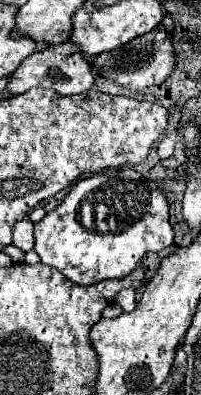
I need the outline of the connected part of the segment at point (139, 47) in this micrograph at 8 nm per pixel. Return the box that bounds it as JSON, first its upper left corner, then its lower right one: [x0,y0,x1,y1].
[93,25,177,89]

